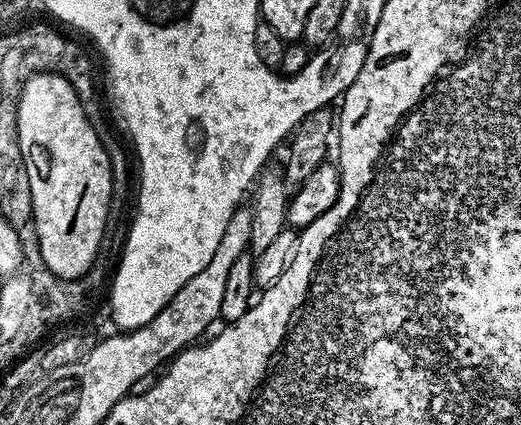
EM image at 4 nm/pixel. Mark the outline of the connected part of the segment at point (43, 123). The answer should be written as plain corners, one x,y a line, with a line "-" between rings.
37,73
25,81
19,92
20,148
30,178
31,203
38,233
39,252
47,268
63,279
87,276
106,233
112,201
112,174
114,168
105,151
104,143
95,129
93,120
81,105
79,92
59,73

